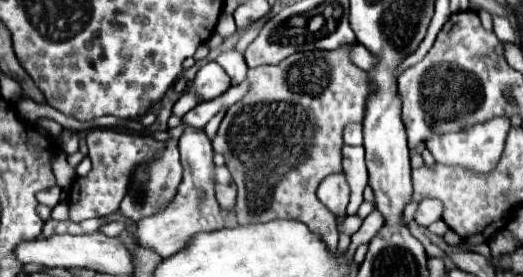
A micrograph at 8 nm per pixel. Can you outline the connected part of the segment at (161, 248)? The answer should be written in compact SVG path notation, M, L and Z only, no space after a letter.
M185 126L183 136L179 138L179 150L181 150L183 180L175 200L163 212L143 218L137 224L137 236L141 246L155 250L161 258L169 258L171 254L177 254L199 232L225 228L225 220L223 220L219 202L215 198L215 184L213 184L215 162L213 162L213 148L207 134L203 130Z

